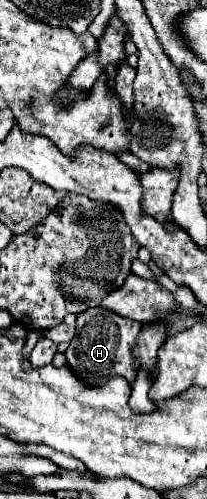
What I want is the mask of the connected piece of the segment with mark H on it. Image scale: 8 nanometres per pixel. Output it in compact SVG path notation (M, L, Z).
M93 307L77 315L77 331L75 337L69 343L67 365L75 371L77 377L81 377L89 385L103 385L111 377L125 377L129 383L135 381L135 369L137 359L133 355L133 347L137 345L139 331L143 329L143 323L131 321L127 317L119 317L117 313L111 313L111 309Z

